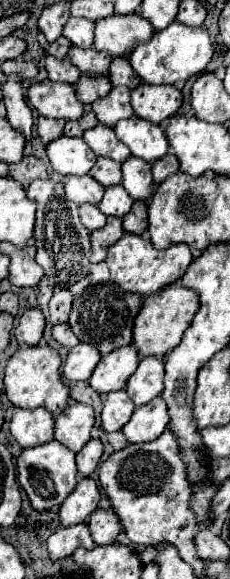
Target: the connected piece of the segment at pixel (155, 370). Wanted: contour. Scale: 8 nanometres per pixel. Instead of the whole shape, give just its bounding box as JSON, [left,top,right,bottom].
[125,356,163,408]

